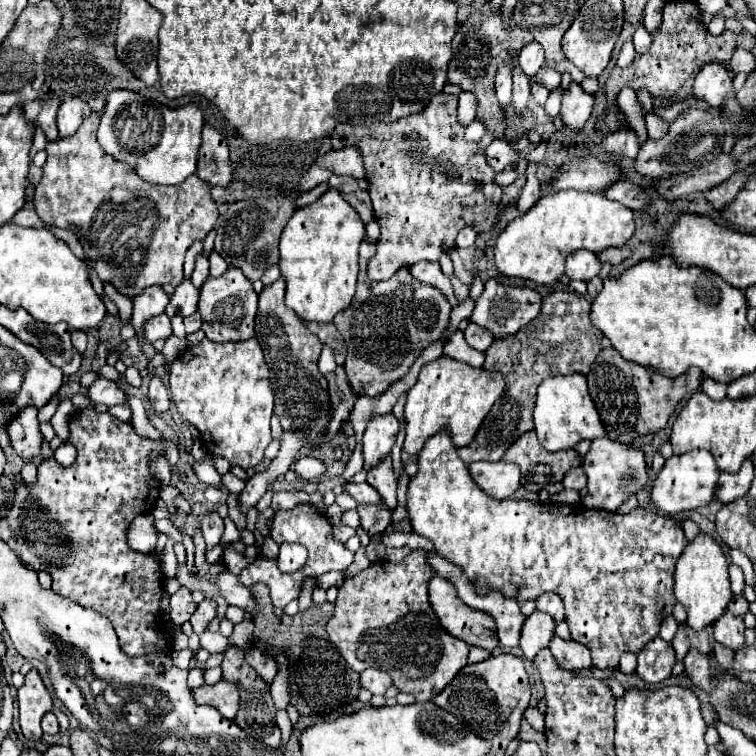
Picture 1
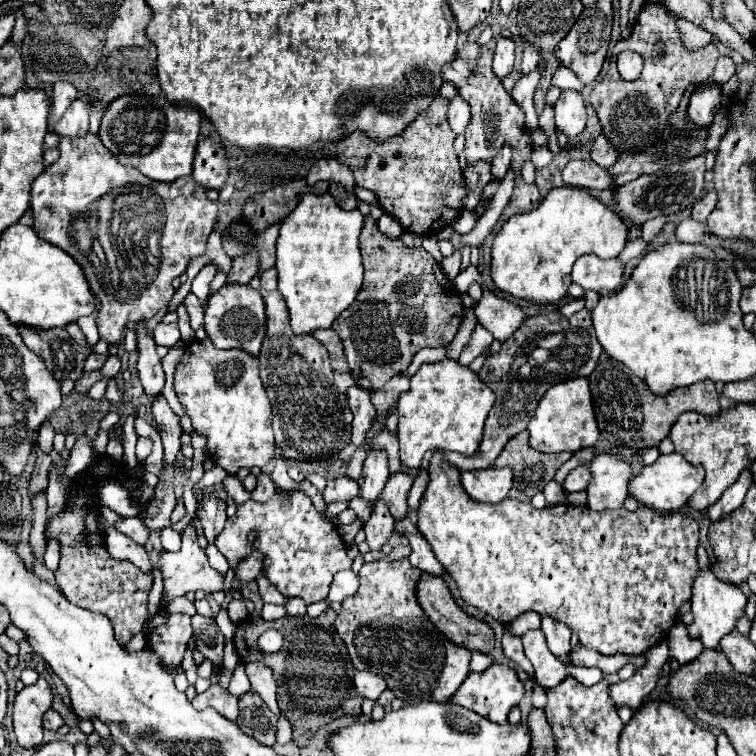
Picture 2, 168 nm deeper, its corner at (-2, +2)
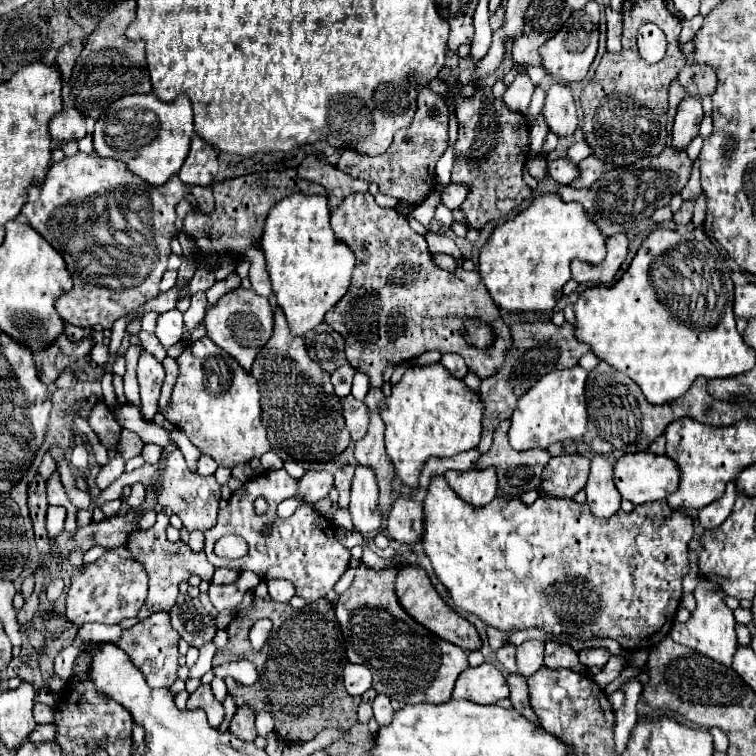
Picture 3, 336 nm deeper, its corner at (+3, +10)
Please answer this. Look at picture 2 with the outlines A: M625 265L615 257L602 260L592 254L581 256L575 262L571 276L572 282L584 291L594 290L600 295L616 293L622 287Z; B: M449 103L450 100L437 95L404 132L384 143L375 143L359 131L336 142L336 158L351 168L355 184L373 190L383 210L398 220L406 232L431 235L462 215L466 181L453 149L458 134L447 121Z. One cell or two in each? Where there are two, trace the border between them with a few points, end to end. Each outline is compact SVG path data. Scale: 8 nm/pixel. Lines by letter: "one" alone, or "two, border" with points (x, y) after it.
A: one
B: one

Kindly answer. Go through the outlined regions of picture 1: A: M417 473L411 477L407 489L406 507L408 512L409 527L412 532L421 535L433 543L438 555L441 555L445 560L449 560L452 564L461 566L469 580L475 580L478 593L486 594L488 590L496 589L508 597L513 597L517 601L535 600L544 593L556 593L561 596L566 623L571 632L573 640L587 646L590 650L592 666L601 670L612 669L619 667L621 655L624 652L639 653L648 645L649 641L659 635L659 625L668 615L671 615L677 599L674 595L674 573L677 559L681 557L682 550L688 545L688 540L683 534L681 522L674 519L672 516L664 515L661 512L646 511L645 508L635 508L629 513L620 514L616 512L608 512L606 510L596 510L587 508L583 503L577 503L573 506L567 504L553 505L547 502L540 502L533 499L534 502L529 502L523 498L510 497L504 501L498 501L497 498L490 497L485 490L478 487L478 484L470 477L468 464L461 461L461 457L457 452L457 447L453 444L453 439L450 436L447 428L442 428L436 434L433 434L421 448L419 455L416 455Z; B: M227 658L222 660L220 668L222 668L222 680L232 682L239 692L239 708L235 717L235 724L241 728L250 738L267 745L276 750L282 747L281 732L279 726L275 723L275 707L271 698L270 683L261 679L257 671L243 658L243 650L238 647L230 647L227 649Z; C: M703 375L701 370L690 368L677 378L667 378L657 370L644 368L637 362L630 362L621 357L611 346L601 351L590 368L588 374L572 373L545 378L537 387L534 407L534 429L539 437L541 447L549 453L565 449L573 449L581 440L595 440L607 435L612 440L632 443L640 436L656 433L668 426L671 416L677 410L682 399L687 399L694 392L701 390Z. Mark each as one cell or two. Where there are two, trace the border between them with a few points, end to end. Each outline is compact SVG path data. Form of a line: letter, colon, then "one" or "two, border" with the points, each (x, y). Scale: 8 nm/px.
A: one
B: one
C: two, border (586, 375), (585, 381), (588, 394), (596, 408), (606, 434)

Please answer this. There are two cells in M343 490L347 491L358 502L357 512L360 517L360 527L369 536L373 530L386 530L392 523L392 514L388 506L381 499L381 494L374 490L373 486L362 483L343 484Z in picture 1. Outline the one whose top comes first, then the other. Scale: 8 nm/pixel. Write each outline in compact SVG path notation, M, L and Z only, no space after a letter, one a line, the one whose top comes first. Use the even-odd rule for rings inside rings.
M345 482L343 487L343 490L355 498L359 505L373 504L388 509L388 506L381 499L381 494L377 493L377 490L374 490L373 486L367 484L367 482L357 484Z
M373 504L358 505L357 512L360 517L360 527L369 536L373 530L386 530L392 523L392 514L389 509L380 508Z

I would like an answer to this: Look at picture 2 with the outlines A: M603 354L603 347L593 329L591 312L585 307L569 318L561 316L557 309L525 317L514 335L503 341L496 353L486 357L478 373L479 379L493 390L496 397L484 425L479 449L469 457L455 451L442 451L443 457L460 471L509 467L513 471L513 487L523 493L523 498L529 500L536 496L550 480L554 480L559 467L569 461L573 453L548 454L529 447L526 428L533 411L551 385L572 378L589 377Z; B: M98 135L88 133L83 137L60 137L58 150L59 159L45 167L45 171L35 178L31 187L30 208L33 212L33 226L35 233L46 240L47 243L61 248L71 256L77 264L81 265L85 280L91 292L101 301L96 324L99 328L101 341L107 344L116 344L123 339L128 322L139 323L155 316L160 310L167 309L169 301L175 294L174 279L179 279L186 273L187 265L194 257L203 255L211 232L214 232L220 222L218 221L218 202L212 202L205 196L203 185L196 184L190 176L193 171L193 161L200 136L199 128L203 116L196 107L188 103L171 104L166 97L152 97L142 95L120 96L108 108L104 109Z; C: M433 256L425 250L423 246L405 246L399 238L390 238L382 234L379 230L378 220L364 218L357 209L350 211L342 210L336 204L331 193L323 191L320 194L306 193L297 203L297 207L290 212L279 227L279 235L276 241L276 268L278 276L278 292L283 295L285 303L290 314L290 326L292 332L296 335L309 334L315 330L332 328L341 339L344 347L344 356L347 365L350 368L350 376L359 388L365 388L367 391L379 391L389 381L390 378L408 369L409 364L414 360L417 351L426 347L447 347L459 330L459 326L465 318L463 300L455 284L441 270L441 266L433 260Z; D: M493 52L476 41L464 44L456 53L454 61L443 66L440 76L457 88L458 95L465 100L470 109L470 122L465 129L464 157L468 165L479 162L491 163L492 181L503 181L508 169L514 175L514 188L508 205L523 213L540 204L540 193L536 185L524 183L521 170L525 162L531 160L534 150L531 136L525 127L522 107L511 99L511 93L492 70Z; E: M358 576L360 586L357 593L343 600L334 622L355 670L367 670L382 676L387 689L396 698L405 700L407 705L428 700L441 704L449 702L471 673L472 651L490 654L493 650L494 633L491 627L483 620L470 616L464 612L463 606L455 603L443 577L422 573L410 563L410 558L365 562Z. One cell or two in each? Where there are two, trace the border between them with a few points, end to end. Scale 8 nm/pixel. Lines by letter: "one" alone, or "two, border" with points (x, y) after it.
A: two, border (526, 429), (519, 431), (506, 442), (492, 463), (493, 466)
B: two, border (98, 134), (104, 147), (122, 165), (133, 166), (152, 179), (168, 182), (189, 175)
C: two, border (364, 218), (358, 236), (363, 265), (361, 285), (354, 299), (332, 322), (332, 327)
D: two, border (491, 163), (495, 154), (504, 145), (507, 145), (511, 150), (510, 168)
E: two, border (422, 573), (415, 584), (415, 597), (418, 605), (428, 619), (450, 641), (472, 650)

